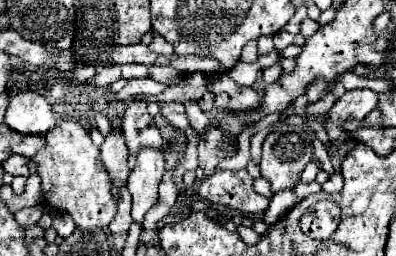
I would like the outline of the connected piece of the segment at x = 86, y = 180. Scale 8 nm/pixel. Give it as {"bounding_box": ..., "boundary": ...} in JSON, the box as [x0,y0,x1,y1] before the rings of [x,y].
{"bounding_box":[30,120,116,230],"boundary":[[[64,120],[46,134],[48,144],[30,158],[36,164],[36,174],[42,178],[42,198],[50,210],[68,212],[80,230],[108,228],[116,216],[116,200],[108,192],[108,174],[100,164],[100,148],[92,144],[88,132],[72,122]]]}

